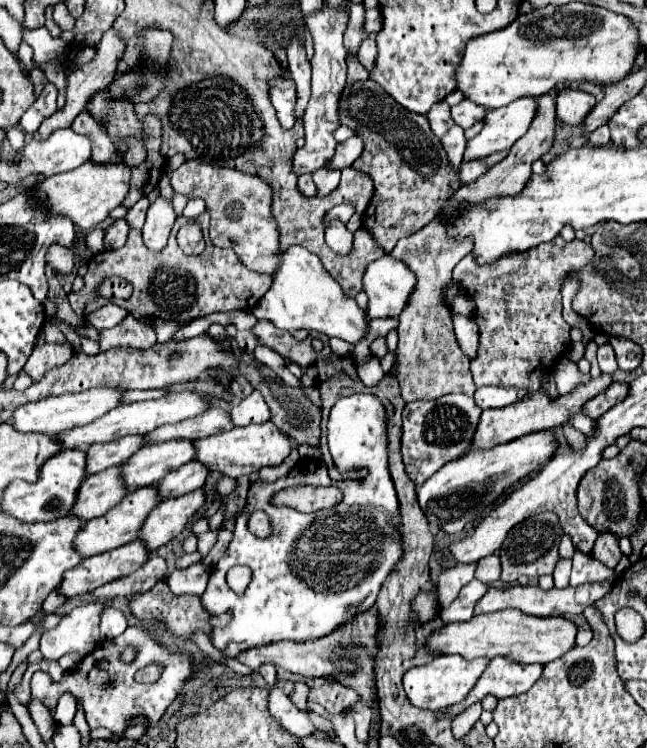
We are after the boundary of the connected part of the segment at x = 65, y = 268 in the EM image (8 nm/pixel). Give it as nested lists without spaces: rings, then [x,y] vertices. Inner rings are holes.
[[[61,245],[49,247],[47,263],[49,263],[49,267],[53,267],[55,271],[59,269],[59,273],[75,273],[73,251],[71,251],[71,249],[65,249],[65,247],[61,247]]]

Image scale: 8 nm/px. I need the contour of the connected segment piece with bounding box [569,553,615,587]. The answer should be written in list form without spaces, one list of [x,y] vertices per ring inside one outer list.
[[[577,555],[573,557],[573,571],[571,571],[571,581],[569,585],[579,587],[585,583],[595,583],[595,581],[603,581],[609,575],[613,575],[615,571],[609,571],[607,567],[601,567],[601,563],[595,561],[595,557],[585,559],[585,555]]]

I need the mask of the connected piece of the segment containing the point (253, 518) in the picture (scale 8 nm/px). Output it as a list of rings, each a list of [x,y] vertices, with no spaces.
[[[255,510],[251,513],[248,528],[260,538],[265,538],[271,534],[269,518],[267,514],[261,510]]]

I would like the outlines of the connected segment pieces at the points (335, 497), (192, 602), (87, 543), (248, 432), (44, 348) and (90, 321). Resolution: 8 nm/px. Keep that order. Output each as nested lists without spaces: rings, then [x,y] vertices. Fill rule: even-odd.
[[[289,487],[281,489],[271,497],[273,505],[287,505],[299,513],[313,513],[321,509],[329,509],[341,503],[341,491],[337,487]]]
[[[159,581],[151,591],[133,595],[131,613],[137,619],[163,619],[175,637],[189,639],[199,627],[209,629],[209,613],[201,607],[197,595],[173,595],[165,581]]]
[[[141,487],[141,491],[129,491],[129,495],[123,497],[121,503],[111,507],[105,515],[91,519],[81,527],[81,531],[73,539],[73,549],[83,557],[93,557],[111,549],[117,549],[129,541],[133,541],[133,535],[137,535],[137,527],[141,527],[141,519],[149,515],[149,511],[157,507],[157,499],[153,499],[153,487]]]
[[[267,421],[261,425],[247,425],[247,427],[233,427],[229,431],[221,431],[217,435],[199,437],[193,441],[195,447],[195,461],[199,461],[209,471],[217,471],[227,477],[251,475],[257,473],[265,465],[279,465],[291,451],[291,439],[277,431],[277,427]]]
[[[69,341],[65,343],[43,343],[41,347],[35,347],[31,353],[27,365],[23,371],[27,371],[35,381],[45,375],[51,367],[57,367],[61,363],[67,363],[73,357],[73,345]]]
[[[107,303],[107,305],[101,307],[99,311],[87,315],[85,321],[87,321],[87,325],[93,325],[93,327],[97,327],[97,329],[111,329],[111,327],[119,325],[127,315],[129,315],[129,313],[127,313],[123,307],[119,307],[119,305],[115,305],[115,303]]]

